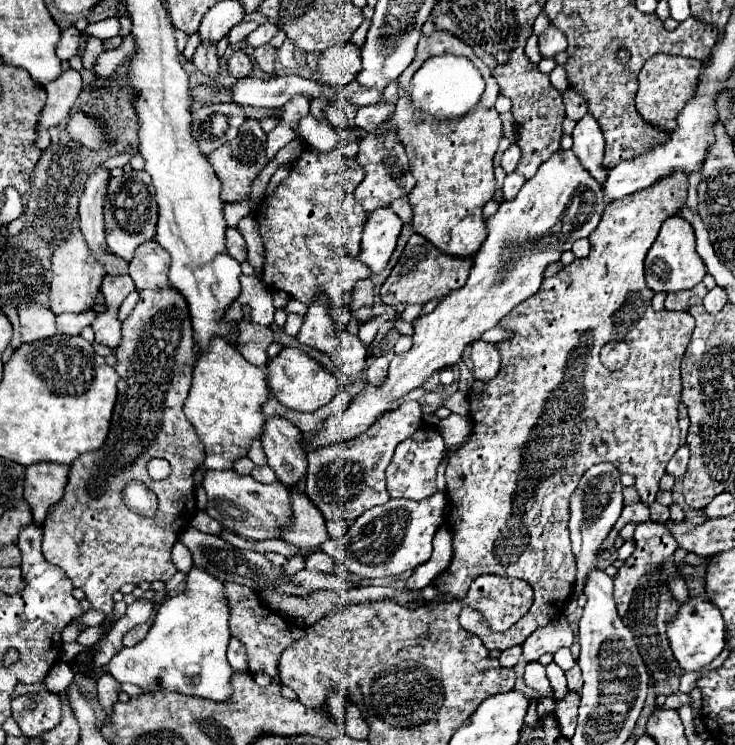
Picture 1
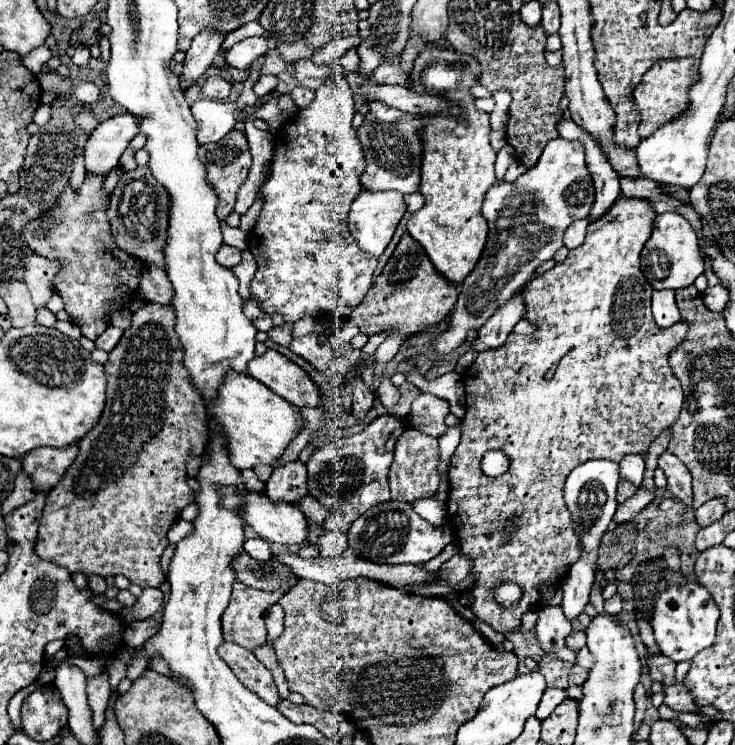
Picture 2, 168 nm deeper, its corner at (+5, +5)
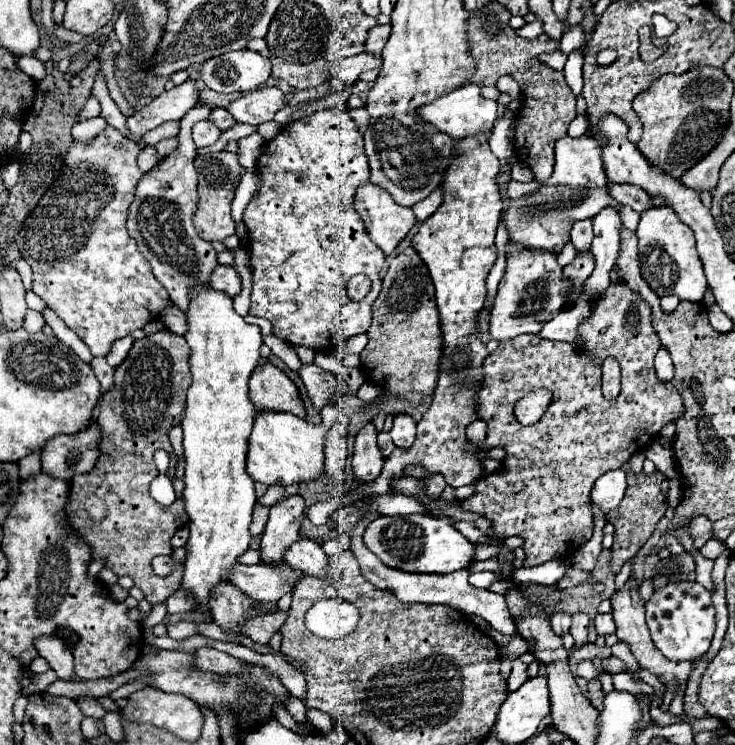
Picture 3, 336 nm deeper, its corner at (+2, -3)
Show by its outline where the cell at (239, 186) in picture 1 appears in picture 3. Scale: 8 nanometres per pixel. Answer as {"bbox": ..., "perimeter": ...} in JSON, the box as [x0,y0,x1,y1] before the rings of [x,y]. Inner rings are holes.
{"bbox":[194,151,244,241],"perimeter":[[[228,151],[196,157],[194,165],[198,173],[198,207],[194,213],[194,227],[198,235],[206,241],[224,241],[228,235],[236,233],[236,225],[230,217],[230,203],[234,199],[236,185],[244,175],[244,167],[240,167],[236,153]]]}

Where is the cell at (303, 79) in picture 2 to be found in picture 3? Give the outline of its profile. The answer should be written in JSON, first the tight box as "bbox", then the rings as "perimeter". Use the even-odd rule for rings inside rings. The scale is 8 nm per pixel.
{"bbox":[332,53,382,85],"perimeter":[[[362,53],[362,55],[356,55],[356,57],[348,57],[348,59],[342,59],[340,63],[336,63],[332,67],[332,75],[340,77],[346,85],[354,83],[358,79],[358,75],[362,71],[368,71],[368,69],[380,69],[382,67],[382,57],[380,55],[374,55],[374,53]]]}

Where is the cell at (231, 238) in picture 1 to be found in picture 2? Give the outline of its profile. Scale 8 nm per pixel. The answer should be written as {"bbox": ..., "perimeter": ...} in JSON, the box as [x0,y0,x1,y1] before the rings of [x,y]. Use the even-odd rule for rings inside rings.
{"bbox":[217,245,241,267],"perimeter":[[[223,245],[219,251],[217,251],[217,261],[221,265],[227,265],[227,267],[235,267],[239,261],[241,261],[241,251],[231,247],[231,245]]]}

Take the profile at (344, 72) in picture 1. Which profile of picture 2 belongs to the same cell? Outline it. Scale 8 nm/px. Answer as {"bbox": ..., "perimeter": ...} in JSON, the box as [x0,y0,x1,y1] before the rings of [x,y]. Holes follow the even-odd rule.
{"bbox":[249,65,377,323],"perimeter":[[[337,65],[335,73],[327,75],[323,85],[315,91],[313,103],[307,109],[301,109],[297,117],[287,119],[275,133],[271,175],[261,187],[265,203],[249,235],[249,251],[257,261],[257,273],[251,281],[251,297],[259,299],[267,313],[281,313],[287,323],[295,323],[305,315],[317,317],[319,313],[331,311],[341,313],[337,317],[349,317],[373,281],[377,257],[363,253],[347,229],[347,213],[353,199],[361,193],[359,177],[365,171],[363,149],[351,127],[353,115],[353,93],[343,67]]]}

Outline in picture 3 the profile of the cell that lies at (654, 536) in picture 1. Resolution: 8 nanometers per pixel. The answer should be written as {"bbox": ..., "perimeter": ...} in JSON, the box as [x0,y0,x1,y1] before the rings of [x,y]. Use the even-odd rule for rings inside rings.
{"bbox":[594,615,616,637],"perimeter":[[[596,615],[594,625],[596,625],[598,635],[602,635],[602,637],[606,637],[610,633],[616,633],[616,625],[614,625],[612,615]]]}

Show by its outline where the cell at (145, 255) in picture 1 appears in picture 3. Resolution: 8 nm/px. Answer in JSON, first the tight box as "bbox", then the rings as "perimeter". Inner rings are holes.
{"bbox":[160,307,188,335],"perimeter":[[[168,307],[162,311],[160,315],[160,321],[172,331],[172,333],[178,333],[178,335],[186,335],[186,329],[188,329],[188,323],[186,323],[186,315],[178,309],[178,307]]]}

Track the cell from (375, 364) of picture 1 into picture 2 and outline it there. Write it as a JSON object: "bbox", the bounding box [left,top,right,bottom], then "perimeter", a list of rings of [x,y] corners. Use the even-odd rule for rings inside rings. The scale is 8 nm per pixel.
{"bbox":[377,375,399,409],"perimeter":[[[381,375],[381,381],[379,381],[379,387],[377,387],[377,395],[379,395],[379,401],[391,409],[397,401],[399,401],[399,389],[393,385],[391,377],[389,375]]]}

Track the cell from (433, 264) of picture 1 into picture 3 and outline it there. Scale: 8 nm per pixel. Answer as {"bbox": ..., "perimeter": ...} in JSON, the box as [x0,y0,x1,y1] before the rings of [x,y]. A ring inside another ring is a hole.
{"bbox":[360,247,442,405],"perimeter":[[[406,247],[392,259],[382,281],[382,291],[372,305],[368,345],[360,353],[362,373],[382,389],[382,395],[400,397],[412,405],[428,403],[438,379],[438,363],[442,355],[440,343],[442,331],[432,279],[420,255],[412,247]]]}

